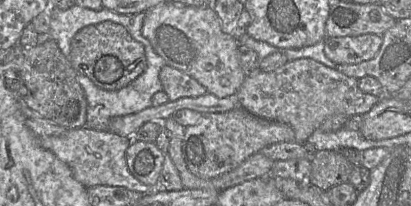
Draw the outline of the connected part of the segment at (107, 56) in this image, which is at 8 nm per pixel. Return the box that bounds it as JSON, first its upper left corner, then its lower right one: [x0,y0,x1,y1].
[69,21,146,90]

